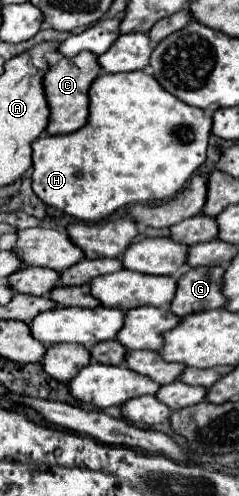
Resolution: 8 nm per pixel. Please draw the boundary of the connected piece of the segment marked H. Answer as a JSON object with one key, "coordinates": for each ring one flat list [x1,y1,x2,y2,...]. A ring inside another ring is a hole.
{"coordinates":[[102,74,90,88,88,124,72,134,42,136,32,144,32,188,48,206,54,206,82,222,98,222,126,204,150,204,166,200,184,186,200,164,204,164,210,130,210,114,176,100,176,96,170,92,164,92,152,74]]}

